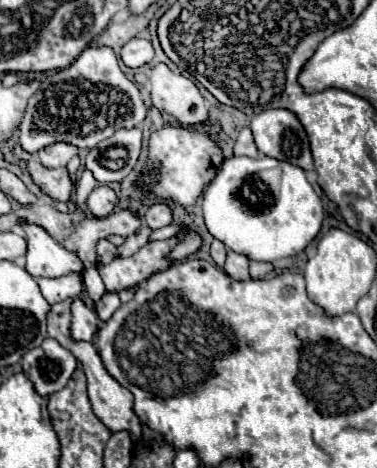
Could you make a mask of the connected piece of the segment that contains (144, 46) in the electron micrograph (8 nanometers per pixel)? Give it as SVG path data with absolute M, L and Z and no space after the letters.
M141 38L129 40L121 48L121 60L129 68L139 68L139 66L149 64L153 60L153 46L151 46L151 42L149 40L141 40Z

